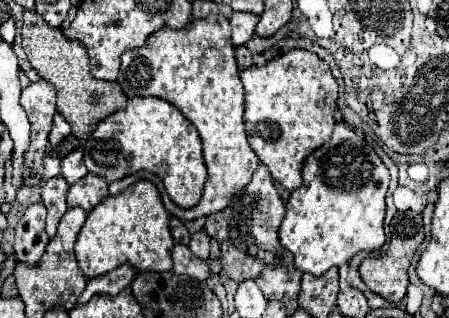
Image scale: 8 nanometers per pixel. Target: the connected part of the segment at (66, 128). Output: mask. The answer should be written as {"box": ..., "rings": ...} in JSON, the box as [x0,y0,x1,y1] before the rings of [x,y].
{"box":[49,112,71,146],"rings":[[[57,112],[55,116],[53,116],[53,130],[51,130],[51,134],[49,134],[49,142],[51,142],[51,146],[57,146],[63,138],[67,138],[71,134],[71,126],[65,122],[65,118]]]}

